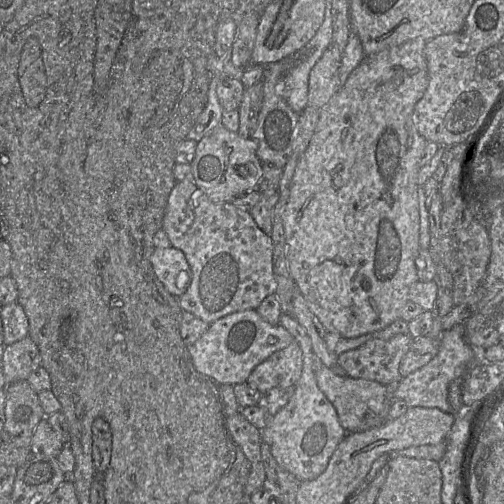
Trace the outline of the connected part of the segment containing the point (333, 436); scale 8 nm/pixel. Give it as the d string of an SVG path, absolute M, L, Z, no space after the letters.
M288 314L280 316L280 323L293 337L302 351L303 369L293 387L293 394L287 404L272 415L270 422L261 430L262 443L266 443L281 468L302 481L317 478L327 467L328 461L338 444L346 435L337 412L317 385L313 371L315 355L311 340L298 321Z

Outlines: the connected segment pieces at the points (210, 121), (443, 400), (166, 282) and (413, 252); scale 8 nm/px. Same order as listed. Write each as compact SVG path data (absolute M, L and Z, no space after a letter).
M216 74L209 86L207 103L203 112L197 119L196 124L190 130L187 135L187 139L200 141L206 135L208 135L217 126L221 125L221 119L223 115L223 108L217 97L217 85L219 74Z
M455 324L442 332L436 355L424 366L401 378L393 393L394 399L402 399L408 407L438 408L452 413L448 401L450 383L456 378L463 378L477 364L488 363L484 358L484 348L471 347L464 336L464 324Z
M172 246L155 247L151 264L157 278L171 295L179 298L189 287L192 273L181 250Z
M416 38L383 50L374 56L364 58L351 72L346 82L320 110L315 132L296 166L290 183L289 198L282 216L285 235L285 258L288 270L310 311L319 319L324 329L338 333L343 338L355 338L384 329L399 319L401 308L409 300L410 286L419 280L415 267L415 258L420 248L417 176L420 169L419 162L424 153L427 140L417 130L414 108L424 95L429 82L425 45L426 40Z

